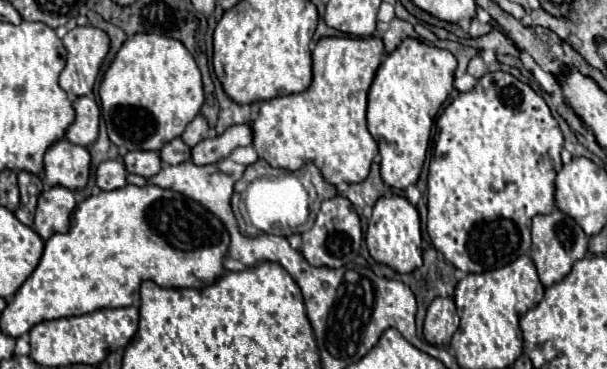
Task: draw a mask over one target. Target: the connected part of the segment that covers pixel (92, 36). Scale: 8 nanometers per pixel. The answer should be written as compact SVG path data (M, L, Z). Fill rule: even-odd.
M87 24L77 26L65 34L63 44L67 48L67 66L59 76L59 86L71 96L91 94L99 70L109 54L109 36Z

